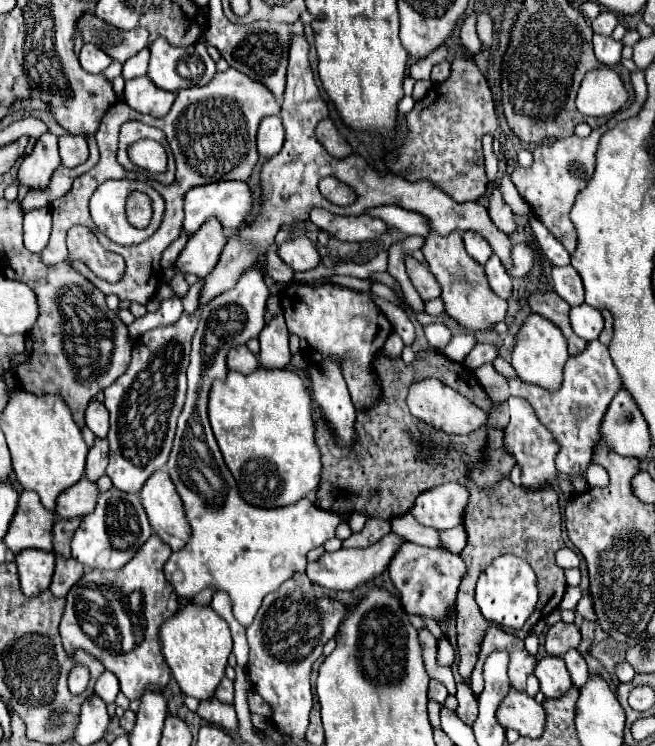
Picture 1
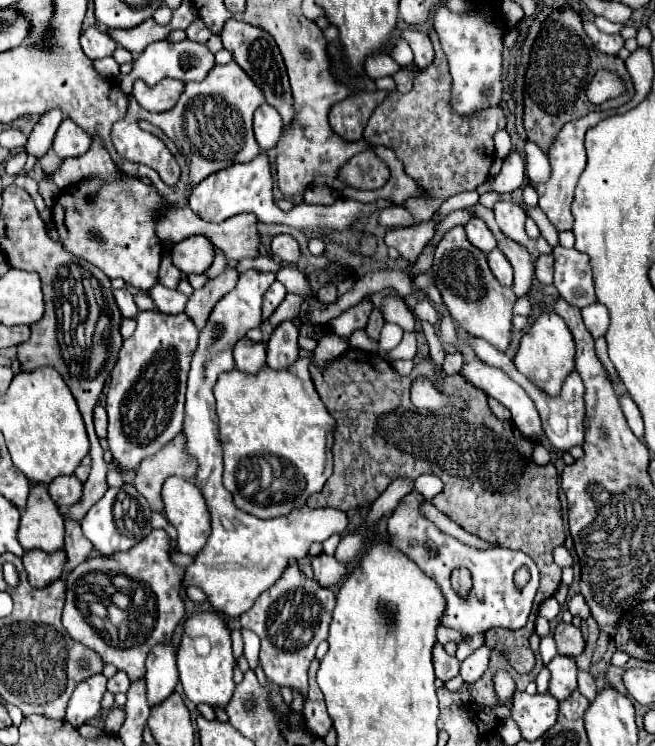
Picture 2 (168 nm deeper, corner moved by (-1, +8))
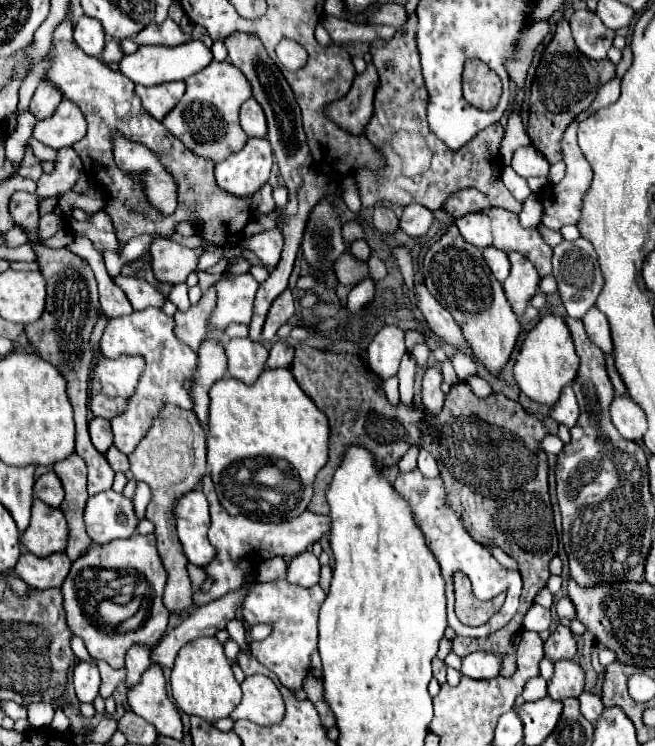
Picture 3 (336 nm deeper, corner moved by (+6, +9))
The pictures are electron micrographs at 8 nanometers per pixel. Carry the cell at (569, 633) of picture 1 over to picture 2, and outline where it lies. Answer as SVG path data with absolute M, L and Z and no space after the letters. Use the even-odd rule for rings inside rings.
M559 622L553 638L557 642L557 652L563 656L579 656L585 648L585 640L581 636L581 630L575 624L565 624Z

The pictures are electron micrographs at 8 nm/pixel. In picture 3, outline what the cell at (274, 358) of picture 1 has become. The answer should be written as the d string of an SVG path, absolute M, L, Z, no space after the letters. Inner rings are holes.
M276 341L272 351L270 351L270 357L268 357L268 367L270 369L280 369L280 367L288 369L292 359L294 359L292 345L286 343L286 341Z

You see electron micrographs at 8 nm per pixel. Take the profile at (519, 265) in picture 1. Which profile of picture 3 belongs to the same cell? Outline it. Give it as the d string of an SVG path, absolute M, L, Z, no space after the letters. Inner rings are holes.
M530 193L530 197L526 197L522 201L522 213L520 213L520 223L522 227L530 229L534 225L540 223L540 215L542 215L542 207L540 207L540 195Z

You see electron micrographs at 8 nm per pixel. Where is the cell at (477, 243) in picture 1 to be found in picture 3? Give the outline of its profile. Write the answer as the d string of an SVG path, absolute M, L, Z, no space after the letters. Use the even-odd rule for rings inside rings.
M468 213L456 221L460 235L476 245L478 249L492 245L492 231L490 231L490 219L486 213Z

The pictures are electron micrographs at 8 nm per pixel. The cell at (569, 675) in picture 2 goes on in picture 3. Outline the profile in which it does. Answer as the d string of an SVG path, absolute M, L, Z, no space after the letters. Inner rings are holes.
M576 661L554 663L554 675L548 681L548 695L556 701L578 697L584 691L584 669Z

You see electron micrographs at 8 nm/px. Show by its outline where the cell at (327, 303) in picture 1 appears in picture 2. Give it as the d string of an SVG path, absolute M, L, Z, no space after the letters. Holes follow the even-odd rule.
M361 300L357 306L345 310L337 320L329 322L327 324L327 330L337 332L341 338L347 338L353 330L367 326L369 316L371 316L371 310L373 310L373 304L369 300Z

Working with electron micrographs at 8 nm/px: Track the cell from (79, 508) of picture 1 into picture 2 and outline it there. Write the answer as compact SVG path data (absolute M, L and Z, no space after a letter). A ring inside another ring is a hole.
M57 476L47 488L59 508L73 506L83 494L83 482L77 476Z

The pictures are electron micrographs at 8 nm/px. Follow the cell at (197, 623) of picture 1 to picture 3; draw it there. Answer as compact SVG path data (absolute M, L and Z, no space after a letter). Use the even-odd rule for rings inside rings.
M200 637L180 649L170 675L170 689L174 703L186 715L202 717L208 723L228 717L234 707L242 701L240 683L234 679L232 667L224 655L224 647L216 637Z

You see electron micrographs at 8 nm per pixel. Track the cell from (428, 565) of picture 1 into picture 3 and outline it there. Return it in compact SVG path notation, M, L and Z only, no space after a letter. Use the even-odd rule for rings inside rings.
M412 469L408 473L400 473L396 477L394 487L412 505L412 511L416 515L416 523L420 523L418 527L424 531L428 547L432 549L432 553L436 555L436 559L438 559L438 563L442 567L442 577L446 581L446 599L448 599L448 625L456 631L456 635L470 637L470 639L478 639L478 637L486 639L494 631L506 627L510 623L510 619L518 611L518 597L520 597L520 591L522 591L522 577L516 571L504 569L484 545L476 543L470 537L470 533L462 527L462 521L456 515L456 511L446 503L446 489L444 489L442 477L424 479L424 475L420 475L418 469ZM456 571L462 571L472 581L472 591L480 601L488 601L488 599L496 597L498 593L506 591L506 601L504 601L502 609L494 617L490 617L490 621L486 621L480 627L462 625L458 621L456 613L454 613L454 581L452 581L452 577L454 577Z

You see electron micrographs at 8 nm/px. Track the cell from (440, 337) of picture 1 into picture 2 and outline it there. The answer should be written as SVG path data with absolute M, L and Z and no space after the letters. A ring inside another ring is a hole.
M421 298L421 300L417 302L415 314L417 314L422 321L429 322L429 324L433 326L439 324L439 314L437 314L435 306L433 306L429 300L425 300L425 298Z

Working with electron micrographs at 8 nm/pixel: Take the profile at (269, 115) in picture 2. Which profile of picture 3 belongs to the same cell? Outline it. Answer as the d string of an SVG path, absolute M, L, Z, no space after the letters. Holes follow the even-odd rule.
M254 97L240 107L240 125L248 137L266 137L266 117Z

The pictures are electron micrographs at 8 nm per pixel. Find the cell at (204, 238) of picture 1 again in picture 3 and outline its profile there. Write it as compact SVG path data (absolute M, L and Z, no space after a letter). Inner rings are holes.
M156 237L150 245L150 265L160 283L184 283L186 277L196 269L200 255L202 249L188 249L172 239Z

